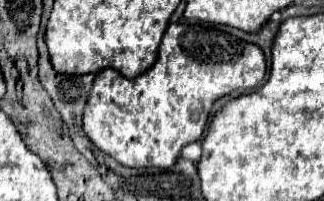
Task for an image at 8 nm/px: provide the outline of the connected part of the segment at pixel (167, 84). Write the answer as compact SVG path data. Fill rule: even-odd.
M172 22L160 42L158 60L138 78L124 78L114 68L96 74L84 108L84 132L104 154L128 168L170 168L182 148L200 140L212 104L236 90L256 88L266 74L260 46L226 32L224 26Z

